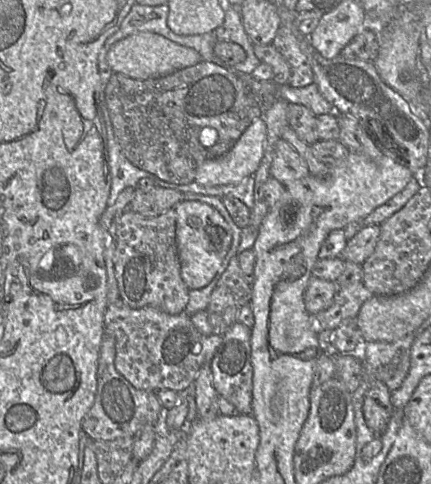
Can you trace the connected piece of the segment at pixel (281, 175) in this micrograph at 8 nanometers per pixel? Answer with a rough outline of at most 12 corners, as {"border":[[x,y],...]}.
{"border":[[287,141],[274,148],[270,175],[286,187],[309,174]]}

